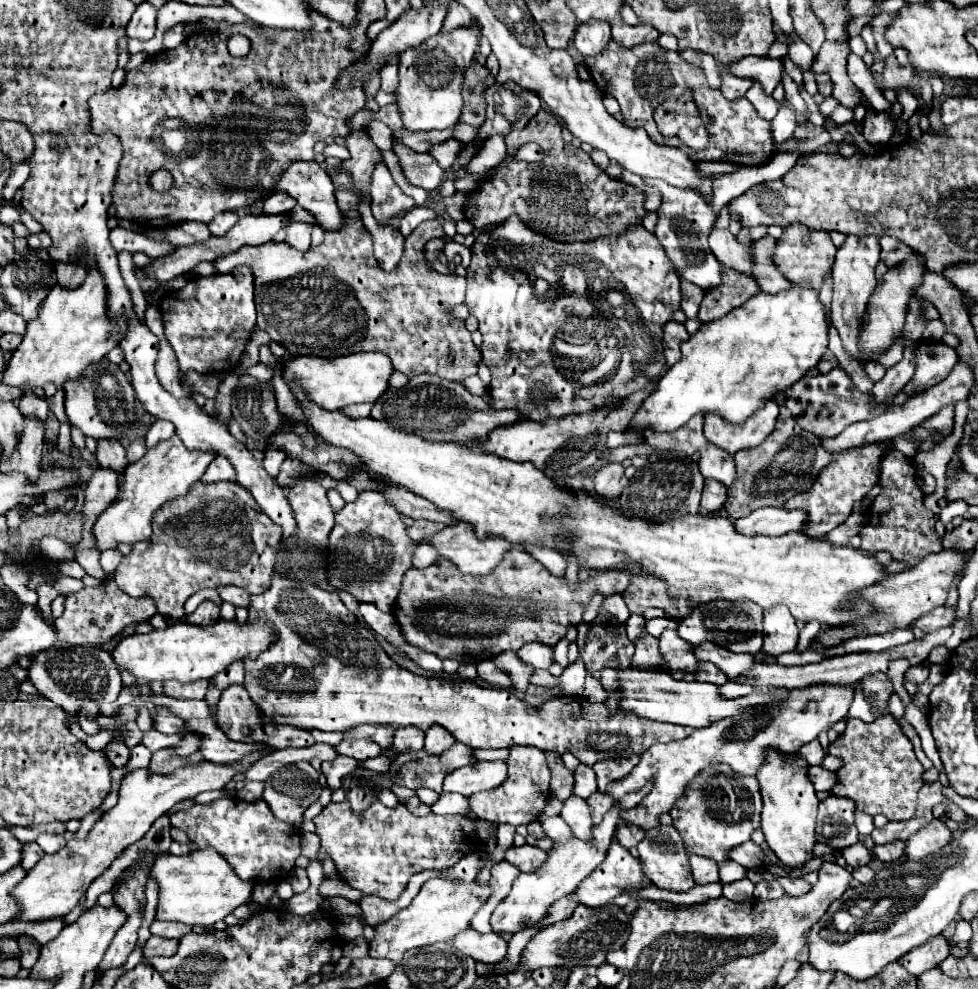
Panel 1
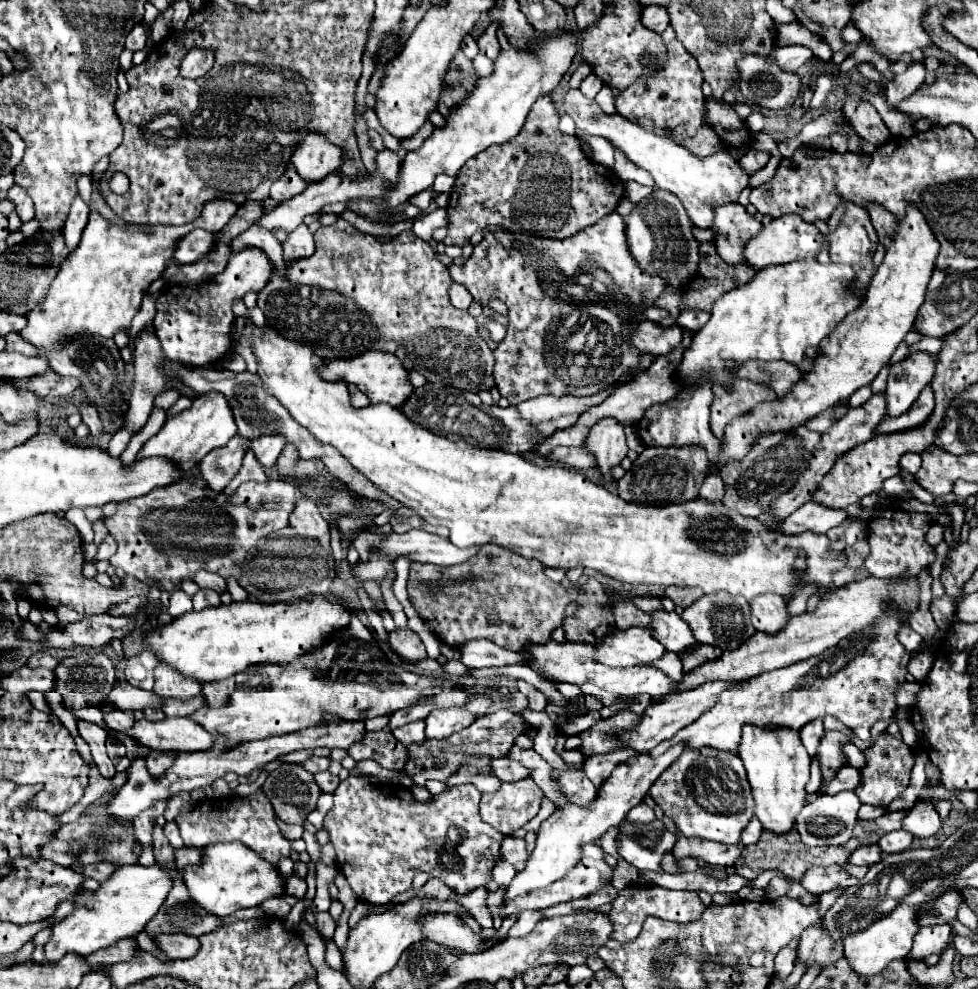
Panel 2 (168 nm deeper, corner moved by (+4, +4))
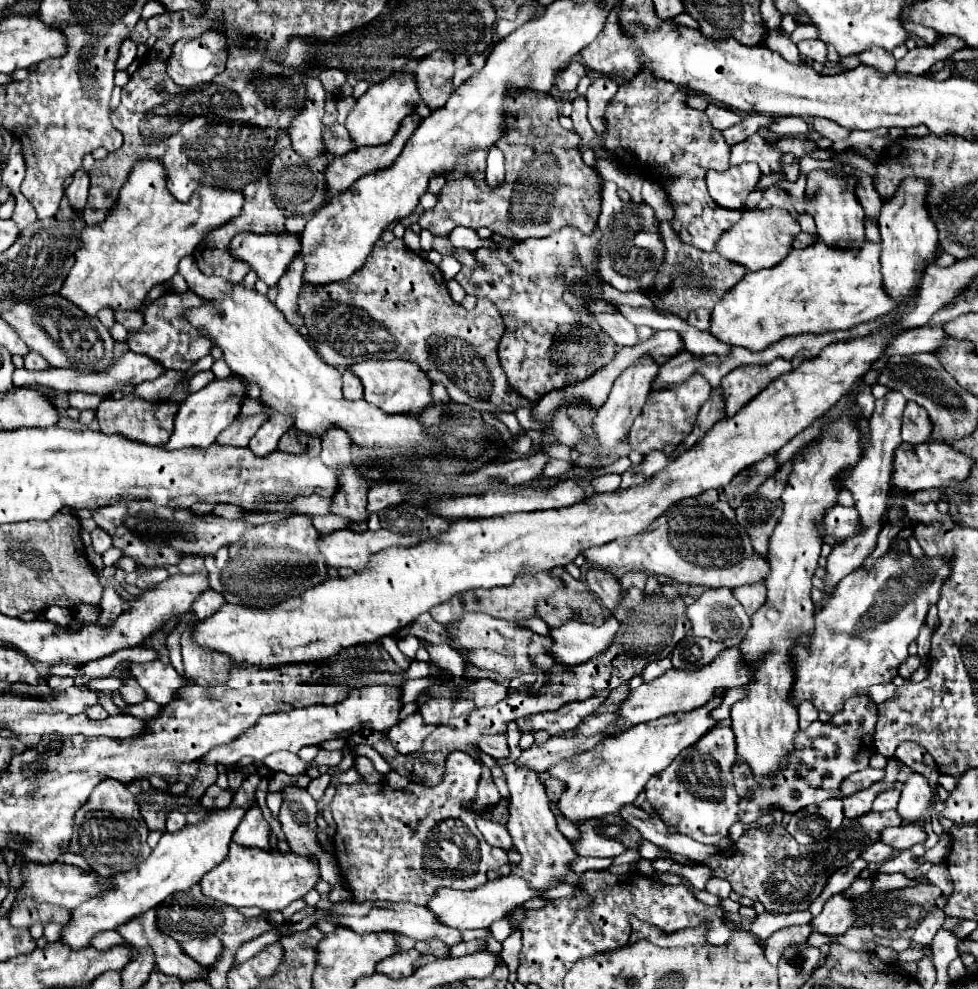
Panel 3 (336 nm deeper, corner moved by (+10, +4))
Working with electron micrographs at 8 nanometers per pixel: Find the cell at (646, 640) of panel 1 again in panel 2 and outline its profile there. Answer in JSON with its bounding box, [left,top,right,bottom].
[614,601,650,629]

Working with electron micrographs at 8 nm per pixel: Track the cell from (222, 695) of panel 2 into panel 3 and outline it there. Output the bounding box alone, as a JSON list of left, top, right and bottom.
[180,613,232,685]

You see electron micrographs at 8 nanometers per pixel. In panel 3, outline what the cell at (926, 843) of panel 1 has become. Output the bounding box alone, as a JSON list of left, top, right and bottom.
[898,773,932,823]

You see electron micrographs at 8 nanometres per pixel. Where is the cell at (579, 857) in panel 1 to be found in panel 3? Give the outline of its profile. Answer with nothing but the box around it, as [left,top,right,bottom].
[547,689,726,823]

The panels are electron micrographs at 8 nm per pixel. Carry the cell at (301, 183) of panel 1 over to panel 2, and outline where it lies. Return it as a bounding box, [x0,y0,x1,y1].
[292,135,342,183]

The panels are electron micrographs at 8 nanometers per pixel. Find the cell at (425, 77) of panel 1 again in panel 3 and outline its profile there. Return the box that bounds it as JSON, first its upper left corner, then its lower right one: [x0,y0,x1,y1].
[346,59,420,149]

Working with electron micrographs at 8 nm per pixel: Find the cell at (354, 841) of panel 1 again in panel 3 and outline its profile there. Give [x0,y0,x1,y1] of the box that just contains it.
[330,751,508,905]

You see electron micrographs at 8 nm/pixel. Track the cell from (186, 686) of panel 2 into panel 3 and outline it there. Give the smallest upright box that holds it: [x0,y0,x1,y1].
[130,661,186,705]

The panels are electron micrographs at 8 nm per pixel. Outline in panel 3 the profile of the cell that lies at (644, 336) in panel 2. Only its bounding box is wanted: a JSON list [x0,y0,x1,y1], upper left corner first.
[594,313,638,347]

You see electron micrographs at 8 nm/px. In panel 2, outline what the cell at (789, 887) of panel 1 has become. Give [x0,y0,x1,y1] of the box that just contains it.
[800,865,858,893]

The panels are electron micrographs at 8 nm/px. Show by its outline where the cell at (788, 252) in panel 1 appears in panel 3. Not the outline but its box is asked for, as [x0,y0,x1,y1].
[716,205,800,271]

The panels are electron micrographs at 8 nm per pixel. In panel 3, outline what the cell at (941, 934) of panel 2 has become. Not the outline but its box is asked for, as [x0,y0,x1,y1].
[914,909,944,947]

